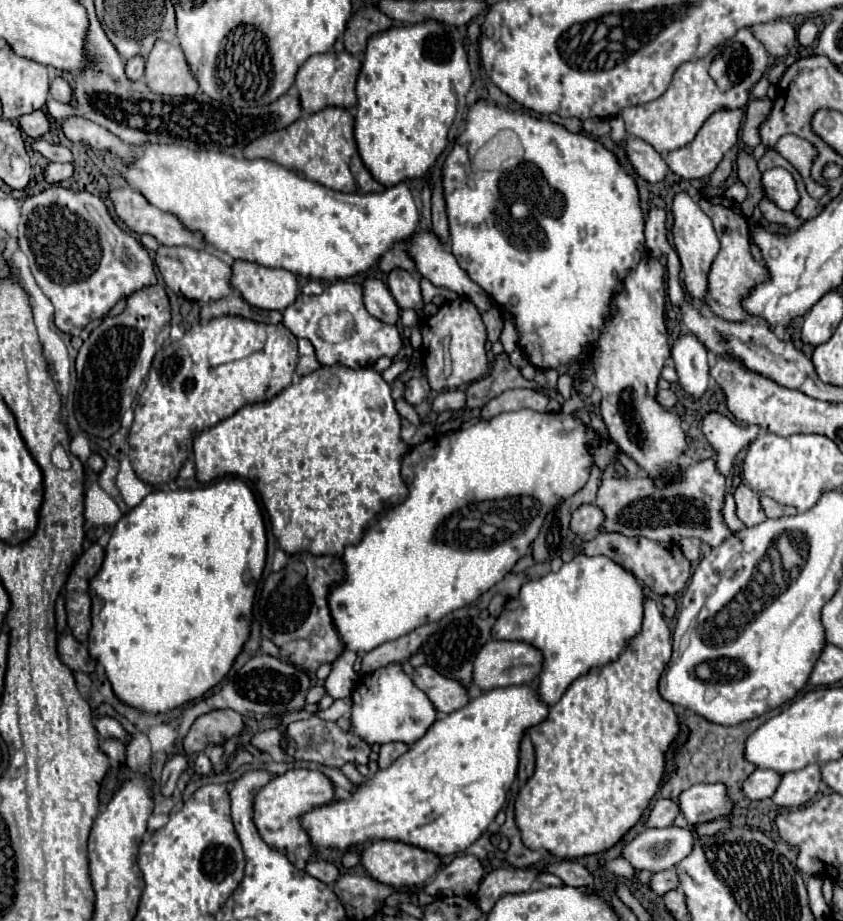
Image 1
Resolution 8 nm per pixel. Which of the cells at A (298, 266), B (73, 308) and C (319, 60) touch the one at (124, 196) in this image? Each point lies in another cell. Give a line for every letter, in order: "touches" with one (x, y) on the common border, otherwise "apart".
A: touches (169, 213)
B: touches (132, 232)
C: apart

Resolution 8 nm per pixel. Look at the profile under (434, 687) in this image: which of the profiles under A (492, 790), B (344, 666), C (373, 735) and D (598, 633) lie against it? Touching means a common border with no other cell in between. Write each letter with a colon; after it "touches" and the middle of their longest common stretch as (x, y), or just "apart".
A: touches (456, 709)
B: apart
C: touches (425, 695)
D: apart

